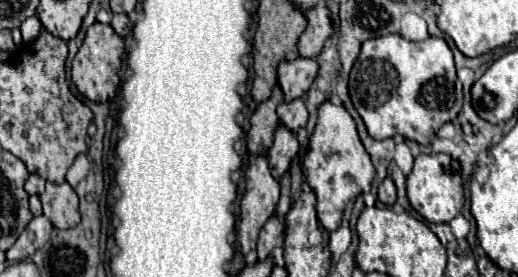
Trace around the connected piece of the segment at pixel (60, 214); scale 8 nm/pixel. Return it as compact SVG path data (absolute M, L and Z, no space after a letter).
M46 182L46 190L44 194L40 194L40 200L44 206L44 214L56 228L68 230L80 222L78 196L68 182L64 184Z

